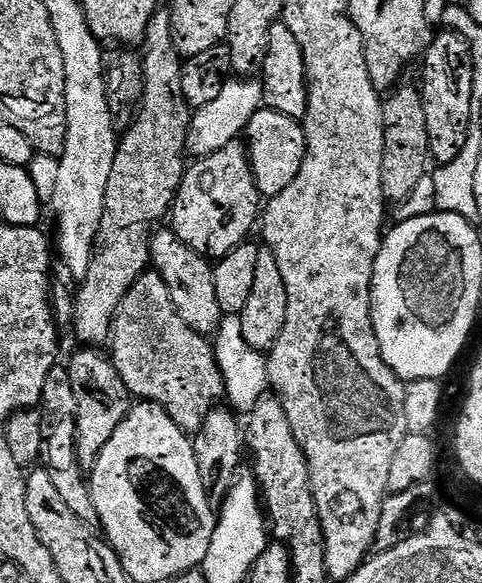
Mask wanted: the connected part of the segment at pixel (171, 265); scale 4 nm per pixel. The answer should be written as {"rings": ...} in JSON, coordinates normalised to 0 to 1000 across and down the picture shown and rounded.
{"rings":[[[357,396],[322,398],[311,408],[311,444],[317,467],[330,468],[349,485],[357,520],[373,533],[373,547],[398,561],[398,568],[421,575],[450,573],[465,542],[456,518],[448,513],[444,455],[429,443],[417,441],[398,424],[390,424]]]}

